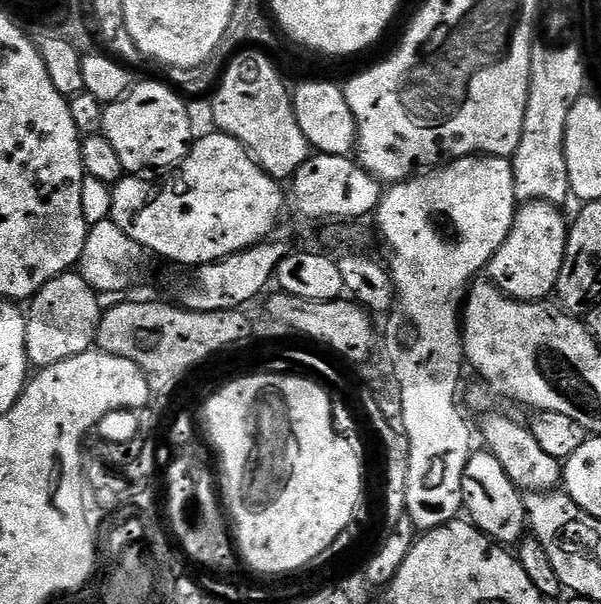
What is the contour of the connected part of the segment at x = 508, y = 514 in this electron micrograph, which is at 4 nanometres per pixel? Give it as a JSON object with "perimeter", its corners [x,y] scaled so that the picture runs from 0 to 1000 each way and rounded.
{"perimeter":[[[807,742],[790,743],[775,770],[775,786],[769,796],[769,834],[780,863],[800,877],[817,897],[844,907],[865,899],[879,877],[875,834],[870,813],[857,805],[855,796],[839,781],[832,762],[819,755]]]}

